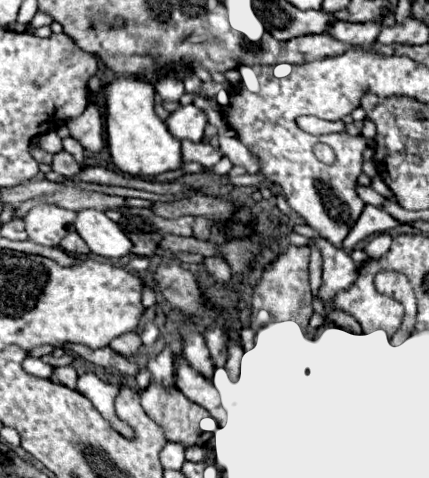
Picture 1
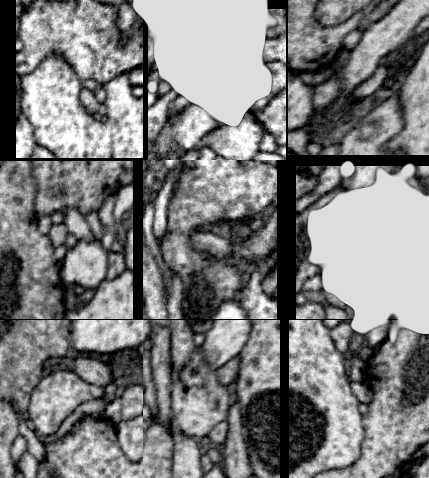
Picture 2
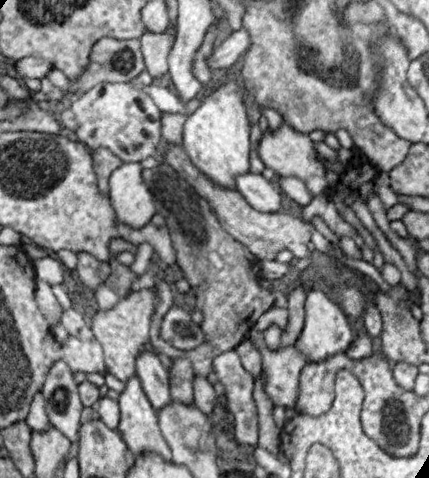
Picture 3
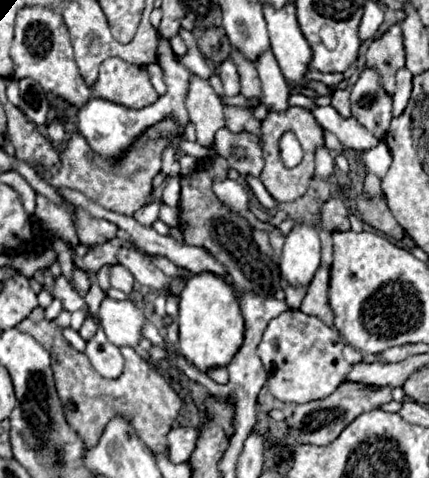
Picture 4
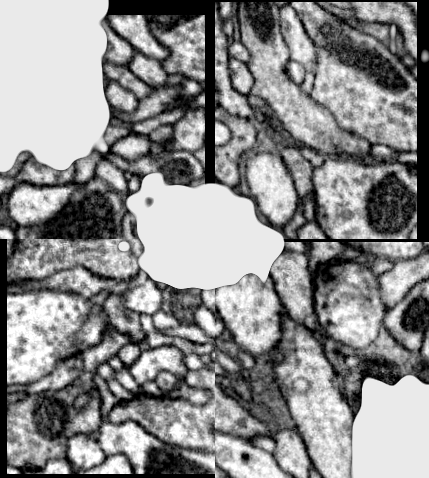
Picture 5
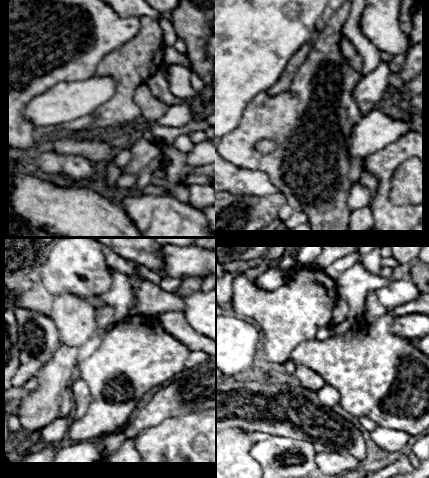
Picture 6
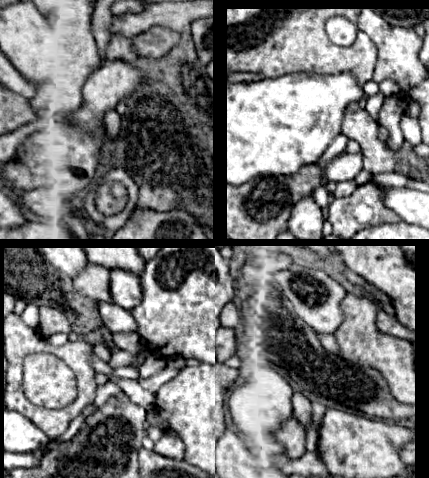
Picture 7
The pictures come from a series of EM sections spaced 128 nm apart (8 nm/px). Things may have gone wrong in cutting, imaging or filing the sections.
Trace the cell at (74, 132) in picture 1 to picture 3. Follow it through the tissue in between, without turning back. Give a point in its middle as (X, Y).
(222, 57)

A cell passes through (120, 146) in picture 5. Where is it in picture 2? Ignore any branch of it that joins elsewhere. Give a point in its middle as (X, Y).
(368, 87)

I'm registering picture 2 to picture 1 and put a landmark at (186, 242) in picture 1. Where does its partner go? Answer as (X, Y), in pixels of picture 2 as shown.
(210, 263)

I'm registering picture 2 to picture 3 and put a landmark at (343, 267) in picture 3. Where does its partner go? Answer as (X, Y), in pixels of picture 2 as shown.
(157, 126)

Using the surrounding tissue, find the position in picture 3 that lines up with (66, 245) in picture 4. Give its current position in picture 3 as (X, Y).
(365, 228)

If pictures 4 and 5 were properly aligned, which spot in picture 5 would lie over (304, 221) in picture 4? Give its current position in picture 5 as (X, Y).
(268, 178)

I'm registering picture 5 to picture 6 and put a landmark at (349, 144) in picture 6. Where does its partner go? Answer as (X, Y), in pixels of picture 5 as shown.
(45, 207)

